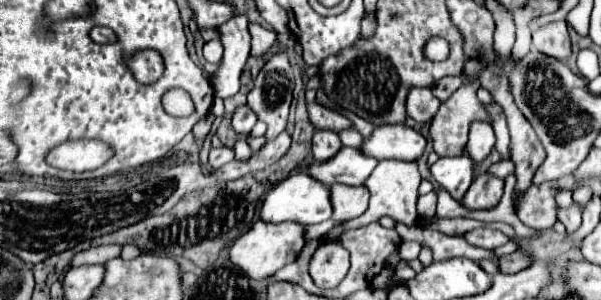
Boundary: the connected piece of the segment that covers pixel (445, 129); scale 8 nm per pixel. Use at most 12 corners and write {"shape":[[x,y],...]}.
{"shape":[[474,86],[442,102],[430,134],[438,156],[460,156],[474,120],[490,122]]}

